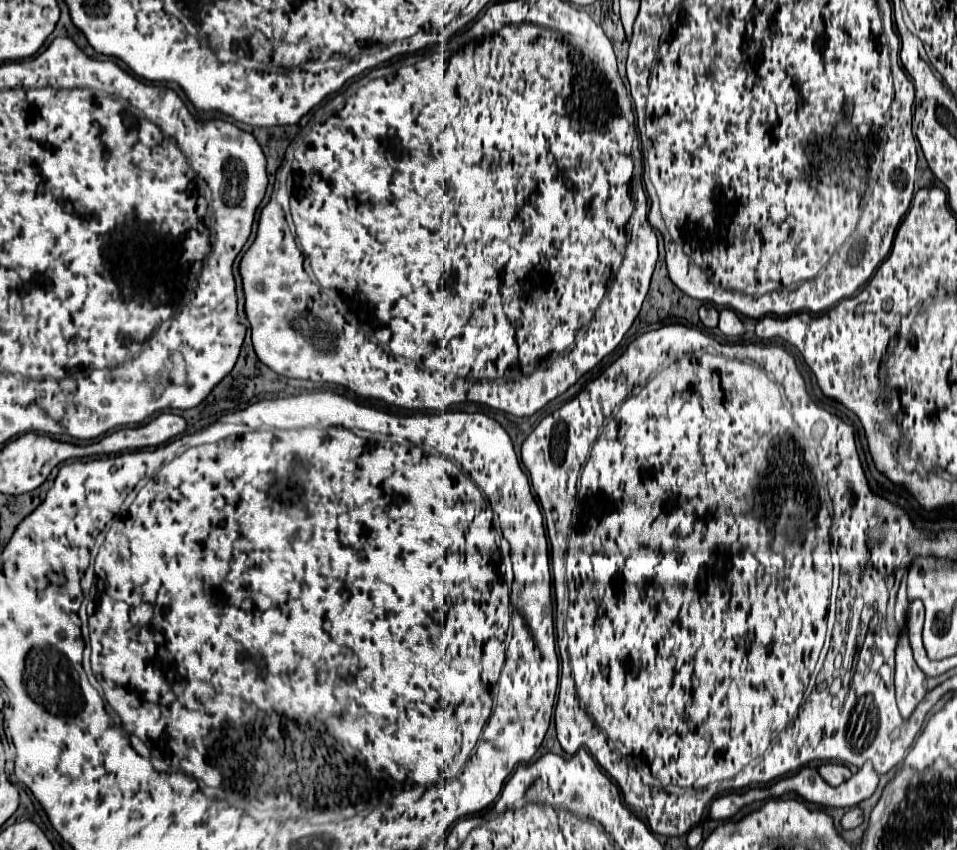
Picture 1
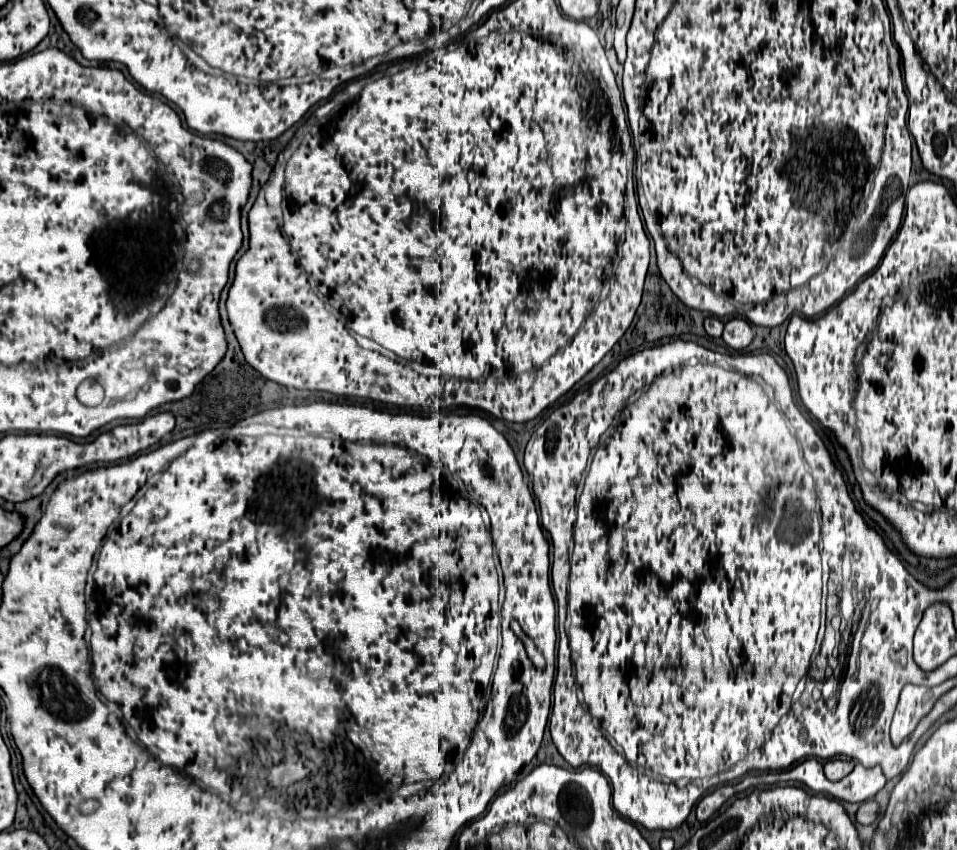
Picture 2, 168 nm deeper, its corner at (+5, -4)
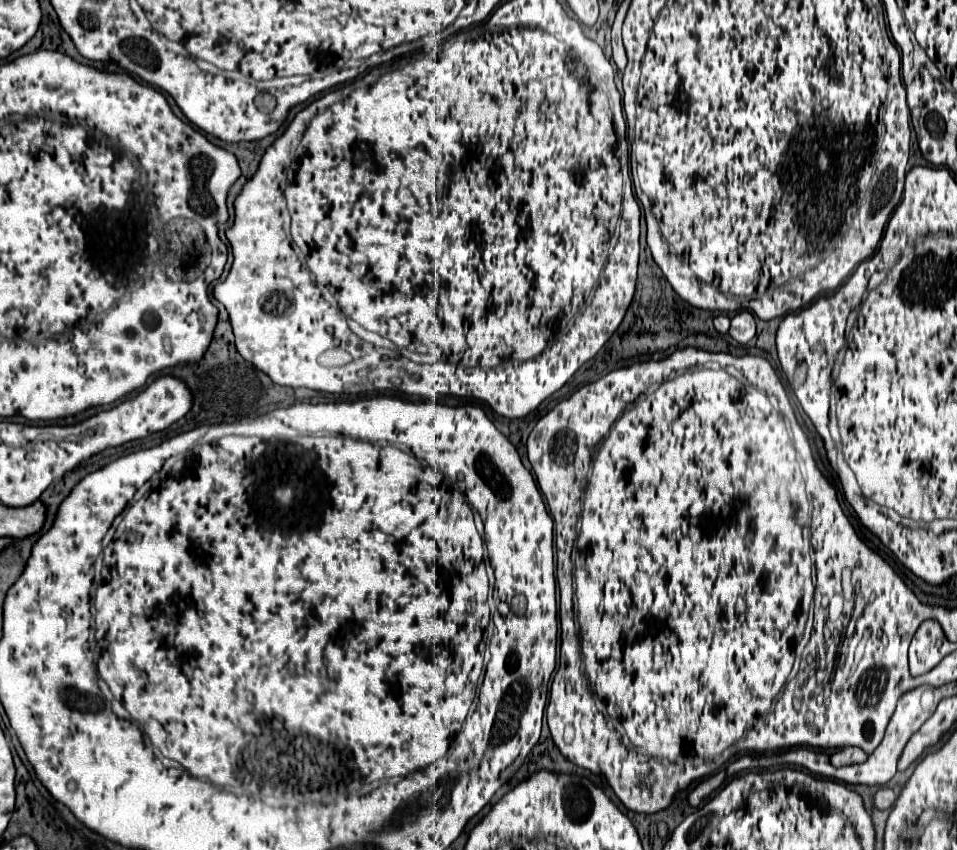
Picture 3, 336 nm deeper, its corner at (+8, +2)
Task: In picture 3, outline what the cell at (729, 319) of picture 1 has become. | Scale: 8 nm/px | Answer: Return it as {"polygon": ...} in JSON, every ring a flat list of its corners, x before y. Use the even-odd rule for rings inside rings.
{"polygon":[[747,310,737,312,737,314,731,318,729,336,731,336,733,340,737,340,739,344,747,344,747,342,755,336,755,318,753,318,753,314,747,312]]}

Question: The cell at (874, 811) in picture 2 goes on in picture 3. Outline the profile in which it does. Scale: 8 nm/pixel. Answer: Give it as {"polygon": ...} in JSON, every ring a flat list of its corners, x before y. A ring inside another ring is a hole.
{"polygon":[[879,788,873,796,873,806,877,810,887,810,893,806,893,802,895,802,895,792,889,788]]}

